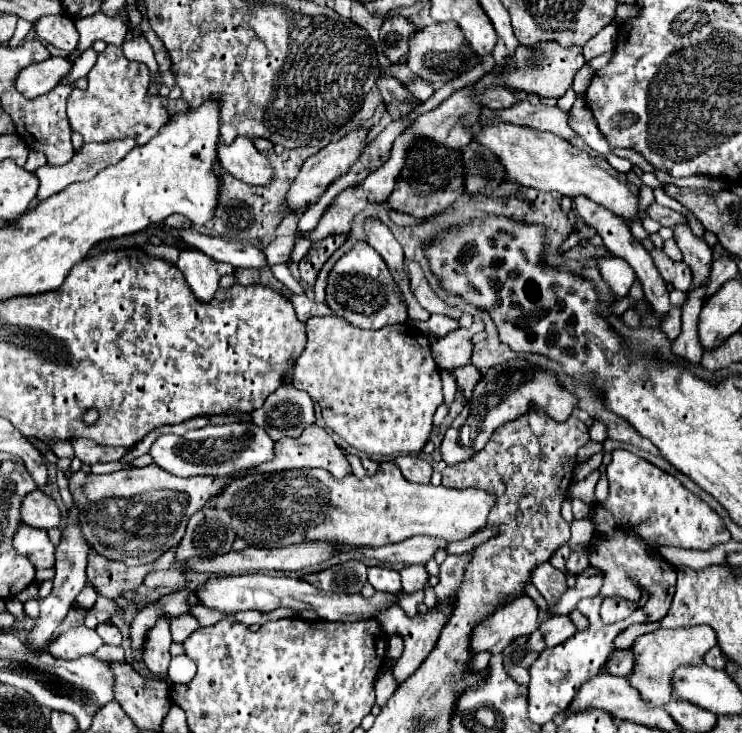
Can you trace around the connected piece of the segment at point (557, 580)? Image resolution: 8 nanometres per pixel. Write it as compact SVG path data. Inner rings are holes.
M549 562L539 564L531 572L531 584L543 594L543 598L549 604L557 602L557 596L561 596L567 590L565 574L557 568L553 568Z

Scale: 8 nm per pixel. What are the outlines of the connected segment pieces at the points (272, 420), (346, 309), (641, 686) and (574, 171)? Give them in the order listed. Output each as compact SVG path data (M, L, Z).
M281 386L267 396L265 404L253 412L253 422L269 430L273 440L297 438L315 422L313 400L307 392L293 386Z
M357 242L337 260L329 272L325 294L325 304L333 314L363 330L377 330L387 324L403 324L407 320L407 304L397 282L393 280L385 260L367 242Z
M707 624L689 626L689 628L675 628L665 630L657 628L655 632L643 634L633 642L633 650L637 656L637 668L631 674L631 684L649 700L653 706L665 706L671 700L669 692L669 676L673 676L673 668L679 668L681 664L701 664L703 654L717 644L715 630Z
M499 122L499 124L483 124L477 140L481 146L491 150L499 158L507 178L523 186L557 192L569 198L583 194L589 196L593 202L605 206L607 210L615 212L617 216L623 216L623 220L627 222L633 222L637 218L637 202L639 202L637 186L633 186L625 174L611 168L607 160L599 156L589 156L587 152L571 146L567 140L551 132L541 132L511 122Z

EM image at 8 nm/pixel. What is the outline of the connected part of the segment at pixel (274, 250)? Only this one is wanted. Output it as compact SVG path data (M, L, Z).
M277 236L273 242L269 242L265 248L263 248L263 256L265 256L265 262L271 266L271 264L287 264L289 260L289 254L293 250L293 240L295 238L289 238L289 236Z

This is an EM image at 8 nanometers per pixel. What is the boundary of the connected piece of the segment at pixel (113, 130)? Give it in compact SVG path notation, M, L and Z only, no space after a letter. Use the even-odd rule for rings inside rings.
M109 44L99 56L95 66L87 74L87 88L73 88L67 98L67 118L75 132L83 136L85 142L109 142L133 138L137 144L147 144L163 124L169 122L169 112L157 100L159 96L149 96L151 74L145 64L127 60L121 46Z

